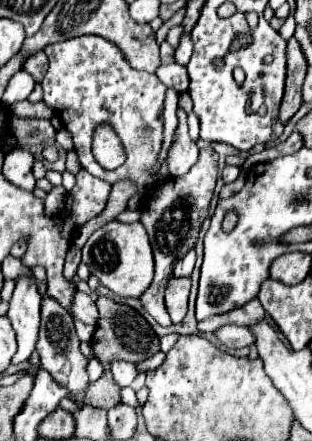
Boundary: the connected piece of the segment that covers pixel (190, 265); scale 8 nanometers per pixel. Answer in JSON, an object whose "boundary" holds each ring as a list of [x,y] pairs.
{"boundary":[[[194,249],[188,251],[174,267],[174,277],[190,277],[192,275],[192,269],[194,269],[194,259],[196,259],[196,253]]]}

